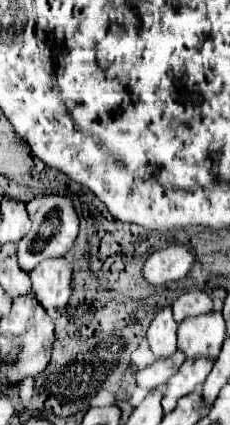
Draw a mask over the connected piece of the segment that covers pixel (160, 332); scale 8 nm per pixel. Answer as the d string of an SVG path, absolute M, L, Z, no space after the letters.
M161 307L147 331L149 347L155 357L169 357L177 349L177 323L171 315L171 307Z

